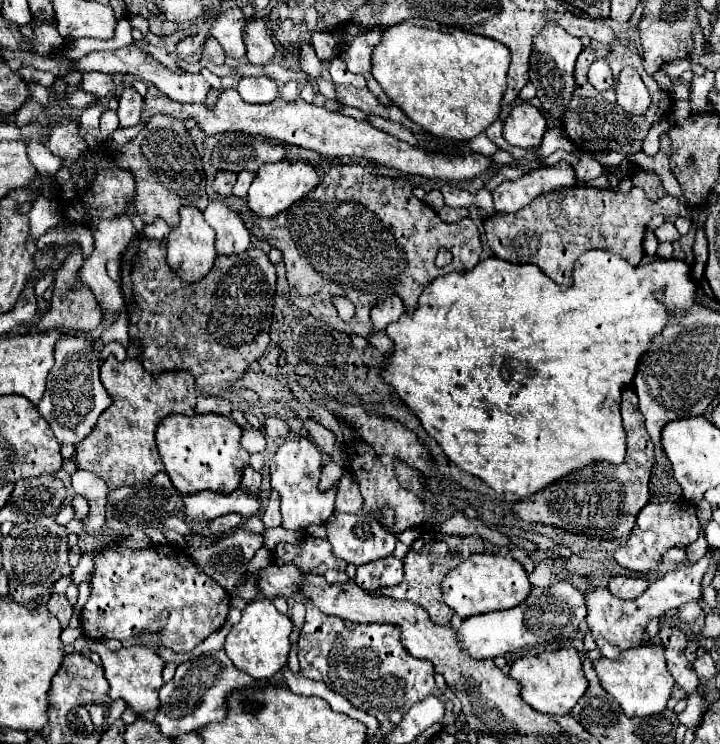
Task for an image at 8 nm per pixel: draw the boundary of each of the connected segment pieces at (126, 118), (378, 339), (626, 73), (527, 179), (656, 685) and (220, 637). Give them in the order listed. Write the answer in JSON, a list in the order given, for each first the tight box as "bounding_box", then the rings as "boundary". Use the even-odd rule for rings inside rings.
[{"bounding_box":[118,88,142,128],"boundary":[[[124,88],[118,106],[120,128],[136,126],[140,122],[140,112],[142,112],[142,96],[134,88]]]},{"bounding_box":[368,330,394,352],"boundary":[[[374,330],[370,336],[368,336],[368,342],[374,346],[374,348],[378,348],[380,352],[392,352],[392,348],[394,348],[394,344],[392,344],[392,340],[384,334],[384,332],[378,332],[378,330]]]},{"bounding_box":[616,68,650,114],"boundary":[[[622,68],[616,84],[616,100],[626,114],[644,114],[650,106],[650,94],[634,68]]]},{"bounding_box":[494,162,576,212],"boundary":[[[558,162],[556,166],[542,166],[524,174],[514,182],[502,182],[494,192],[496,212],[516,212],[528,206],[536,196],[576,184],[574,168],[568,162]]]},{"bounding_box":[592,642,674,716],"boundary":[[[646,642],[636,648],[624,650],[616,660],[602,656],[602,658],[594,660],[592,664],[598,674],[600,686],[618,700],[618,704],[622,706],[626,716],[650,716],[650,714],[658,714],[666,708],[666,702],[668,702],[672,686],[674,686],[674,678],[666,670],[664,650],[660,644]]]},{"bounding_box":[194,622,232,656],"boundary":[[[226,622],[220,630],[216,630],[216,632],[214,632],[214,634],[210,634],[202,644],[198,644],[198,646],[194,648],[194,654],[196,654],[196,656],[200,656],[200,654],[204,654],[204,652],[224,648],[224,640],[226,640],[226,634],[230,632],[230,628],[232,628],[232,626]]]}]

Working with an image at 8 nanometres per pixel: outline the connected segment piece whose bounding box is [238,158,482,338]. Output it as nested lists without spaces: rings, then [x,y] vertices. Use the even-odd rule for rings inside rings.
[[[360,158],[352,162],[356,164],[332,166],[316,190],[268,220],[252,214],[248,208],[240,208],[238,214],[244,224],[250,222],[250,232],[258,240],[282,252],[290,300],[302,312],[324,320],[348,336],[358,334],[366,338],[372,332],[370,310],[384,296],[378,294],[378,282],[372,282],[370,268],[394,268],[398,296],[404,300],[406,312],[414,312],[422,290],[442,274],[434,264],[438,250],[446,246],[454,256],[448,272],[468,272],[478,264],[482,244],[480,232],[470,218],[446,224],[430,206],[418,200],[412,192],[410,176]],[[334,294],[346,294],[352,300],[356,308],[352,322],[338,318],[332,298],[328,298]]]

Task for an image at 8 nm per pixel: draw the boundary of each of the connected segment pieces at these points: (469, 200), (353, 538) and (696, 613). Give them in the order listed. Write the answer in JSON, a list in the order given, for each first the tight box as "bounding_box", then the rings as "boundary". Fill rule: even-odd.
[{"bounding_box":[440,184,474,208],"boundary":[[[448,184],[448,186],[444,186],[440,192],[442,192],[446,204],[452,206],[452,208],[466,208],[466,206],[474,204],[474,196],[472,196],[470,192],[466,192],[466,190],[458,188],[458,186],[450,186],[450,184]]]},{"bounding_box":[326,510,396,566],"boundary":[[[362,510],[356,514],[338,514],[338,512],[332,514],[332,518],[326,522],[326,530],[328,530],[328,542],[332,544],[334,556],[346,560],[348,564],[360,566],[360,564],[390,556],[394,552],[396,536],[386,528],[382,528],[378,520],[364,514]]]},{"bounding_box":[680,600,702,620],"boundary":[[[694,600],[694,602],[688,602],[686,606],[682,606],[680,608],[680,620],[696,620],[696,618],[700,618],[700,614],[702,614],[702,608],[700,608],[700,604]]]}]

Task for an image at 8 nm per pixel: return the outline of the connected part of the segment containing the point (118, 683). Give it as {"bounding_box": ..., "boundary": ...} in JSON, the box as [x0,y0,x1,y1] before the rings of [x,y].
{"bounding_box":[92,642,164,714],"boundary":[[[92,642],[92,650],[100,654],[102,658],[102,666],[106,670],[106,678],[110,682],[110,690],[108,696],[112,700],[122,698],[136,714],[144,714],[150,710],[156,710],[160,706],[158,700],[158,690],[164,684],[162,680],[162,668],[164,668],[164,660],[152,652],[148,646],[130,646],[130,648],[122,648],[118,652],[108,650],[106,644],[102,642]]]}

